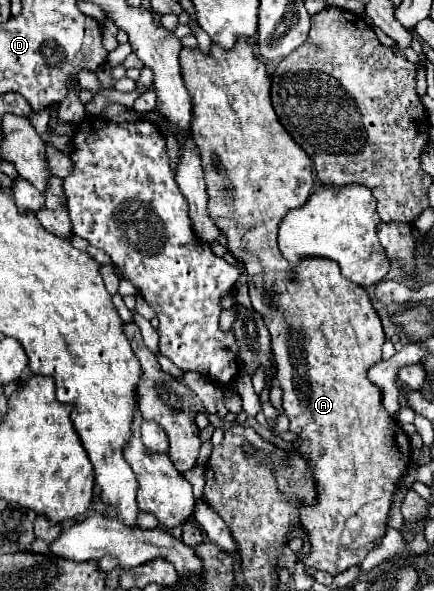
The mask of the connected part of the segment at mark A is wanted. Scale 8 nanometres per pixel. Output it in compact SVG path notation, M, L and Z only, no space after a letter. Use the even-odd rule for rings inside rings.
M237 38L231 50L211 44L209 54L203 54L199 48L183 48L179 56L183 80L195 106L193 140L205 168L205 182L211 198L209 214L225 232L231 254L245 262L251 304L263 316L271 332L271 348L277 366L275 380L283 390L283 408L291 420L291 432L301 438L297 442L299 452L309 458L311 472L317 480L317 506L301 508L301 522L313 548L313 552L303 558L303 564L329 574L341 574L347 568L361 564L373 550L375 538L385 534L391 498L397 492L395 484L409 466L409 438L385 412L379 388L365 376L365 372L381 360L381 346L385 342L383 326L367 292L341 276L339 264L325 258L313 258L293 266L279 252L279 224L289 210L301 208L307 202L313 188L313 164L281 126L271 106L271 78L247 38ZM215 158L221 162L221 174L209 168ZM225 184L231 184L235 190L223 192Z

